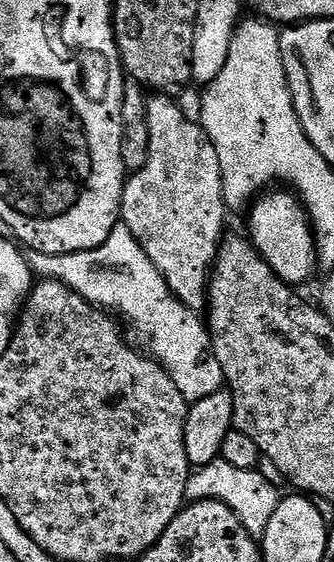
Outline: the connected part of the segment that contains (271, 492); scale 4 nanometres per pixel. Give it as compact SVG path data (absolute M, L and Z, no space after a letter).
M216 460L209 465L199 466L195 471L189 472L186 498L193 501L221 501L230 507L242 519L242 525L250 531L250 535L257 539L263 538L266 526L282 499L282 493L276 490L276 485L268 477L263 477L263 472L255 469L242 471L239 467L225 461Z

